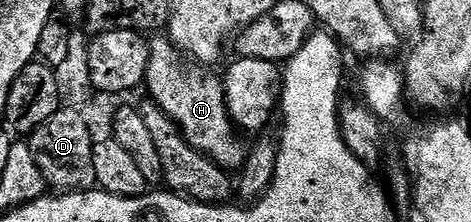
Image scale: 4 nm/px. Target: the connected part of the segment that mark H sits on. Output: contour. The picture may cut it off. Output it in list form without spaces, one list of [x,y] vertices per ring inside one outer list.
[[[158,35],[150,41],[150,54],[148,55],[148,71],[146,72],[146,79],[144,82],[144,89],[150,92],[149,100],[155,105],[159,105],[165,113],[174,120],[175,123],[180,127],[180,131],[188,139],[188,143],[192,143],[192,147],[196,147],[196,151],[200,151],[204,156],[210,157],[217,163],[219,167],[227,171],[238,171],[241,170],[244,165],[248,152],[248,145],[241,141],[243,138],[240,136],[239,130],[236,128],[233,121],[230,120],[230,112],[226,109],[226,86],[221,76],[213,77],[213,72],[207,71],[202,67],[194,67],[198,69],[182,69],[182,61],[184,57],[179,50],[175,49],[173,41],[167,39],[165,36]]]

